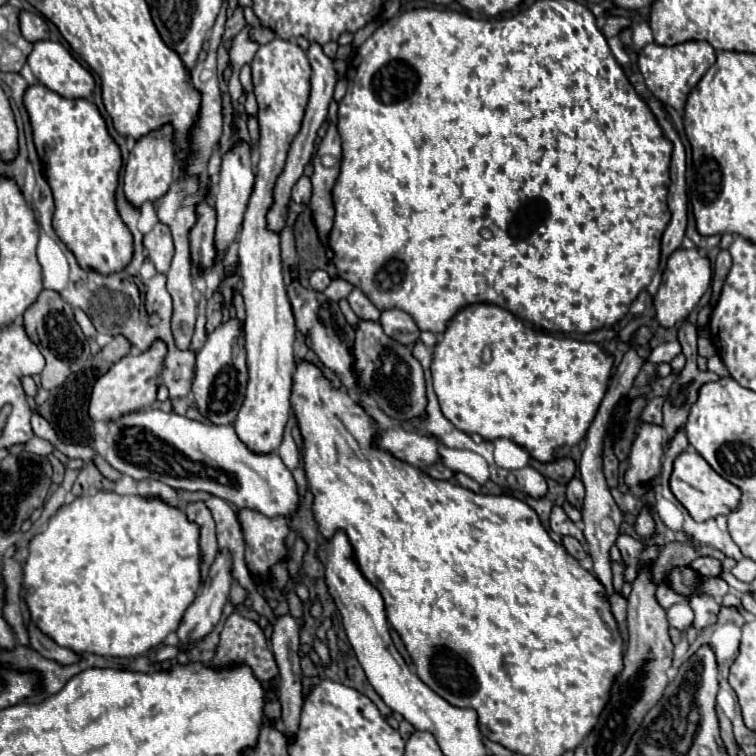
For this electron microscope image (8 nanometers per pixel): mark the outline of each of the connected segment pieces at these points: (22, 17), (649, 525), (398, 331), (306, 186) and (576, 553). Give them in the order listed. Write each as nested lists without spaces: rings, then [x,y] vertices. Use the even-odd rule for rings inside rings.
[[[21,11],[19,13],[19,27],[21,27],[23,37],[29,43],[35,43],[35,41],[41,41],[41,39],[49,37],[49,27],[47,27],[45,19],[41,15],[37,15],[37,13]]]
[[[647,507],[639,513],[639,517],[635,519],[635,529],[637,529],[637,533],[639,535],[651,535],[653,533],[653,527],[655,527],[655,523],[653,523],[653,517],[649,515],[649,511],[647,511]]]
[[[383,309],[379,323],[383,325],[383,331],[403,343],[403,345],[413,345],[419,339],[419,327],[415,325],[413,317],[401,309]]]
[[[303,175],[303,177],[293,185],[291,199],[293,199],[295,203],[307,203],[309,197],[311,197],[311,181],[309,181],[309,177]]]
[[[563,537],[563,547],[565,547],[567,553],[573,555],[577,561],[581,561],[581,559],[587,557],[587,553],[583,551],[583,545],[581,545],[577,539],[573,539],[573,537]]]

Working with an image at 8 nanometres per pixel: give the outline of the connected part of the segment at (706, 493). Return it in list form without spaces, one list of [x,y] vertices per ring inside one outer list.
[[[693,449],[683,451],[675,463],[673,463],[673,473],[669,479],[669,487],[673,491],[673,495],[677,497],[677,501],[689,511],[689,515],[695,521],[707,521],[711,517],[717,515],[727,515],[731,513],[731,509],[737,507],[739,503],[739,489],[735,485],[731,485],[729,481],[725,481],[721,475],[717,475],[711,465]]]

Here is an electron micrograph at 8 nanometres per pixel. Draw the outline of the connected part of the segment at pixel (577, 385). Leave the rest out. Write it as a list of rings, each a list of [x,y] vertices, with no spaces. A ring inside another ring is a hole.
[[[475,303],[471,307],[463,307],[447,325],[445,333],[441,335],[441,341],[435,345],[435,351],[433,351],[433,363],[431,363],[431,373],[433,373],[433,387],[435,387],[435,393],[439,397],[439,403],[441,403],[441,409],[443,409],[443,415],[459,429],[463,429],[463,433],[467,435],[481,435],[485,441],[493,441],[493,439],[499,439],[499,437],[507,437],[511,441],[515,441],[517,445],[521,445],[523,449],[529,451],[529,455],[537,461],[555,461],[555,459],[561,459],[565,455],[569,455],[571,447],[575,447],[587,433],[595,413],[597,413],[597,407],[599,407],[599,401],[603,399],[603,393],[607,389],[607,383],[609,383],[609,375],[611,375],[611,365],[613,365],[613,357],[607,355],[605,351],[599,349],[597,343],[587,343],[587,341],[577,341],[577,339],[567,339],[567,337],[551,337],[551,335],[543,335],[543,333],[537,333],[529,327],[525,327],[513,313],[509,313],[507,309],[501,309],[497,305],[485,305],[485,303]],[[483,351],[489,351],[489,359],[483,361]]]

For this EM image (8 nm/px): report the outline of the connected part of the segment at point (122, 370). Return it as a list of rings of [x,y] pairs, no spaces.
[[[155,341],[147,351],[139,355],[125,355],[121,361],[117,361],[103,377],[97,379],[91,403],[89,403],[89,415],[93,421],[109,421],[111,417],[119,417],[119,413],[131,413],[135,409],[147,409],[157,399],[157,389],[161,383],[161,373],[165,367],[167,357],[167,345],[163,341]]]

